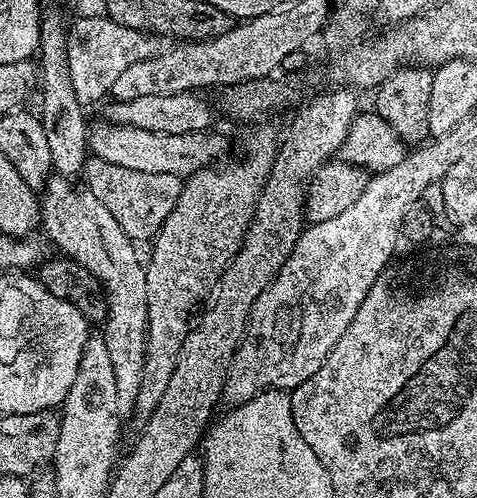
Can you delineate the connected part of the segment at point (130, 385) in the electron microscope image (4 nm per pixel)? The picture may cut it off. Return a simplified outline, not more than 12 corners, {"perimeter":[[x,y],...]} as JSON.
{"perimeter":[[53,175],[43,236],[104,289],[121,410],[146,359],[146,265],[87,187]]}

